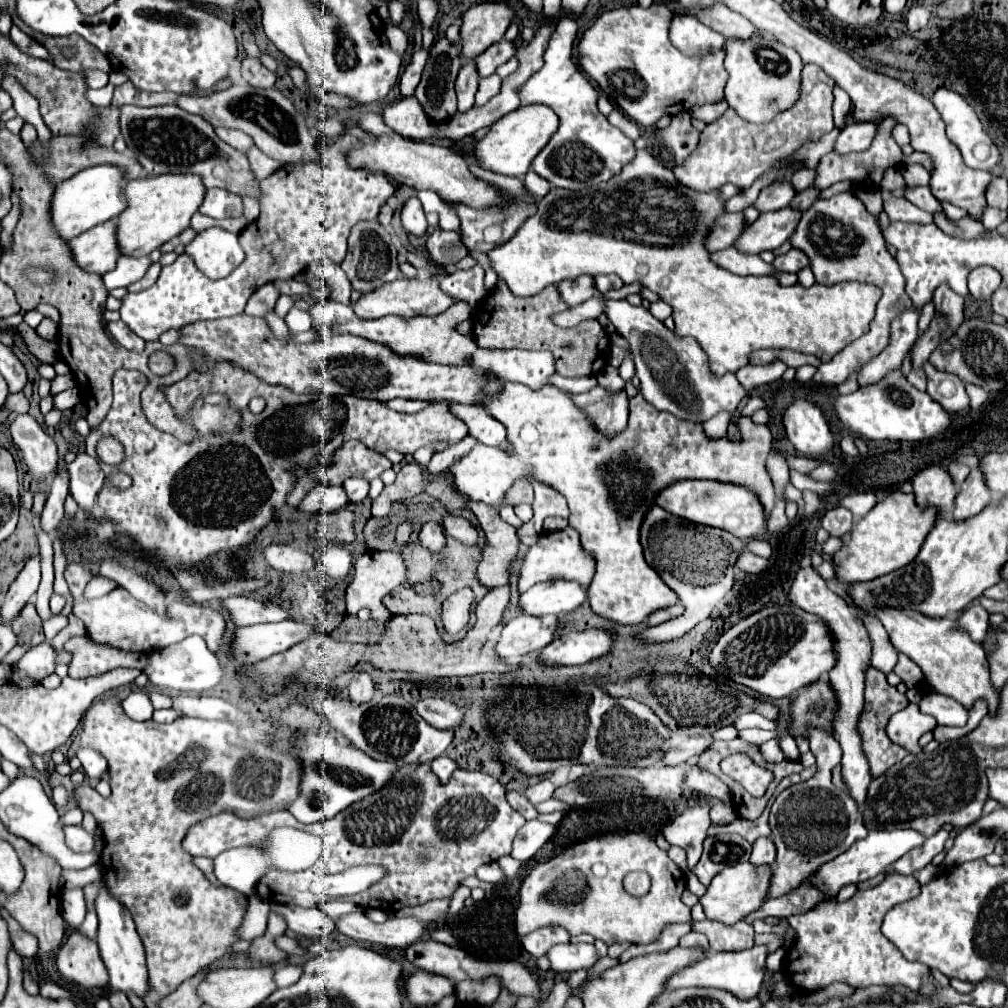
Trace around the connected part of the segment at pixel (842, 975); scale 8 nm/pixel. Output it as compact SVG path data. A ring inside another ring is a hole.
M888 871L886 875L888 877L878 887L858 891L844 903L830 899L820 903L816 909L788 917L790 927L796 931L796 939L786 953L782 975L794 989L812 993L840 981L852 985L854 989L870 985L904 985L926 999L932 997L936 989L932 971L922 963L904 959L898 947L880 931L884 915L894 905L920 895L920 883L914 877L898 875L894 871Z

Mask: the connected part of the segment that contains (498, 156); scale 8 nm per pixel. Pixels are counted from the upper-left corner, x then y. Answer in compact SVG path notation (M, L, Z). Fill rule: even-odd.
M534 105L528 109L520 107L516 113L510 113L508 117L502 117L500 121L496 121L496 125L488 129L484 139L474 145L476 163L478 167L492 173L522 177L528 173L532 157L536 157L536 153L544 149L544 145L548 143L548 137L552 137L556 129L558 129L558 117L556 113L552 113L552 109L544 105Z

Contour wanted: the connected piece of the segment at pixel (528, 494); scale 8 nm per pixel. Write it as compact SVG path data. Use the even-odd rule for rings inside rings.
M516 481L516 485L508 491L508 503L532 503L532 485L528 481Z

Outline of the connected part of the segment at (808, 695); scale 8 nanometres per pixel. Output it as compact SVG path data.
M818 679L802 689L798 689L790 697L790 729L788 735L802 735L808 739L808 729L824 729L828 733L834 731L832 723L838 711L838 699L832 685L824 679Z

